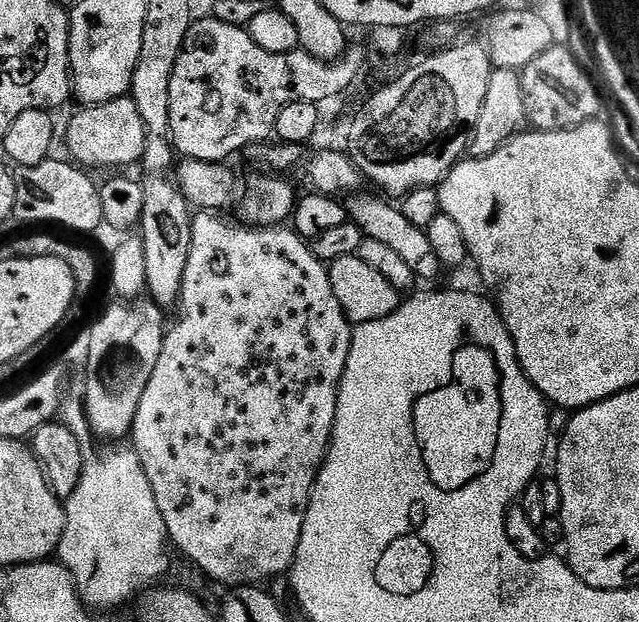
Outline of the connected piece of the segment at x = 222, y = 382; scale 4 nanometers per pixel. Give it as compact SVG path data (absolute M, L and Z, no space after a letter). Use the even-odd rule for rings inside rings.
M201 210L194 215L191 254L187 254L187 270L183 270L177 321L174 324L172 321L166 331L159 362L151 374L151 382L147 382L147 390L143 390L143 402L139 402L133 423L131 447L139 454L143 474L147 474L147 482L151 482L151 494L155 494L159 514L163 514L170 545L176 551L178 548L203 575L210 576L217 584L261 586L266 583L264 580L284 577L293 566L295 550L299 550L303 518L333 437L337 395L347 358L353 350L354 325L339 306L335 290L331 290L328 267L292 227L251 228L237 222L228 224L221 216L224 215L213 210Z

